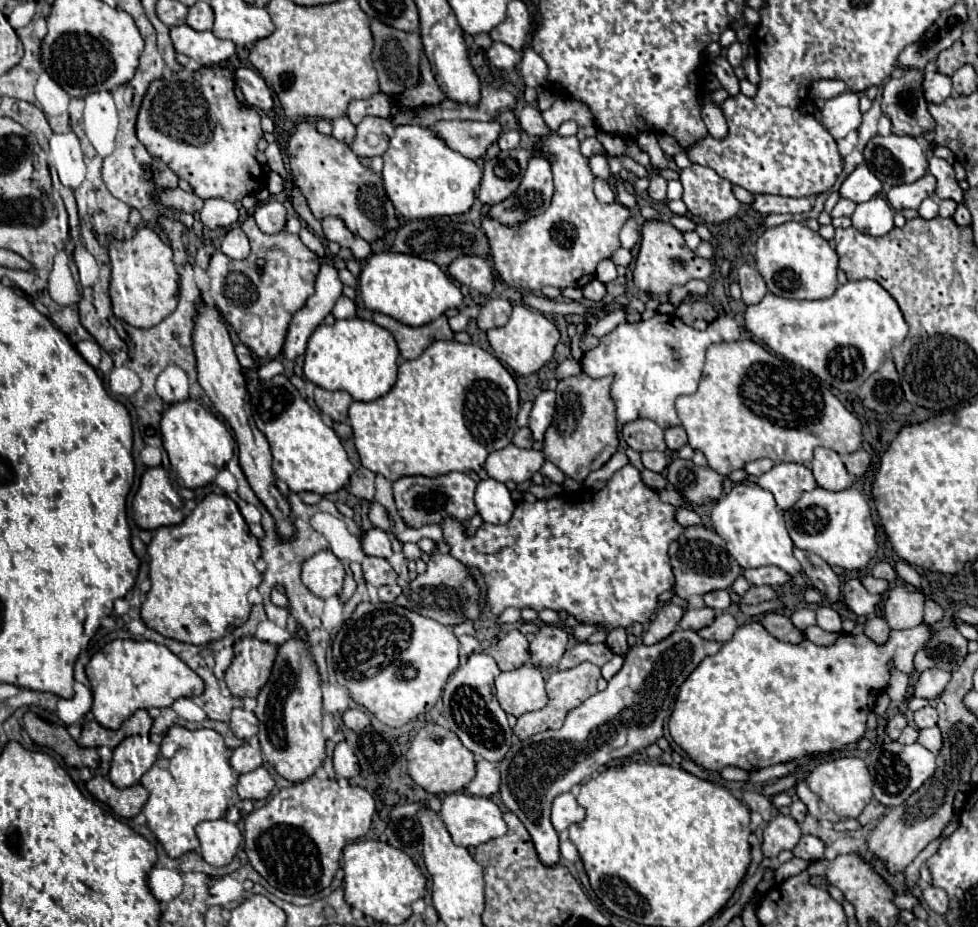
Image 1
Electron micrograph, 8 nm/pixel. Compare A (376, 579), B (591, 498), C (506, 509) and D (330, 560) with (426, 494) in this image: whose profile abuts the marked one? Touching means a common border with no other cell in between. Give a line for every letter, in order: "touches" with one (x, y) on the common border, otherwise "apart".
A: apart
B: touches (453, 519)
C: touches (473, 499)
D: apart

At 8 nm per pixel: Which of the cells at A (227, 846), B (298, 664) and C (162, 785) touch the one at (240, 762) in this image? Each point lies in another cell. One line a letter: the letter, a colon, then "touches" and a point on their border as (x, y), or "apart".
A: apart
B: touches (261, 753)
C: touches (230, 764)

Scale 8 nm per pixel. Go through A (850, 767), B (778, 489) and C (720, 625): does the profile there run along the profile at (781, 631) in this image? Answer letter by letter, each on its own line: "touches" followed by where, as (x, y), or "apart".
A: apart
B: apart
C: apart

